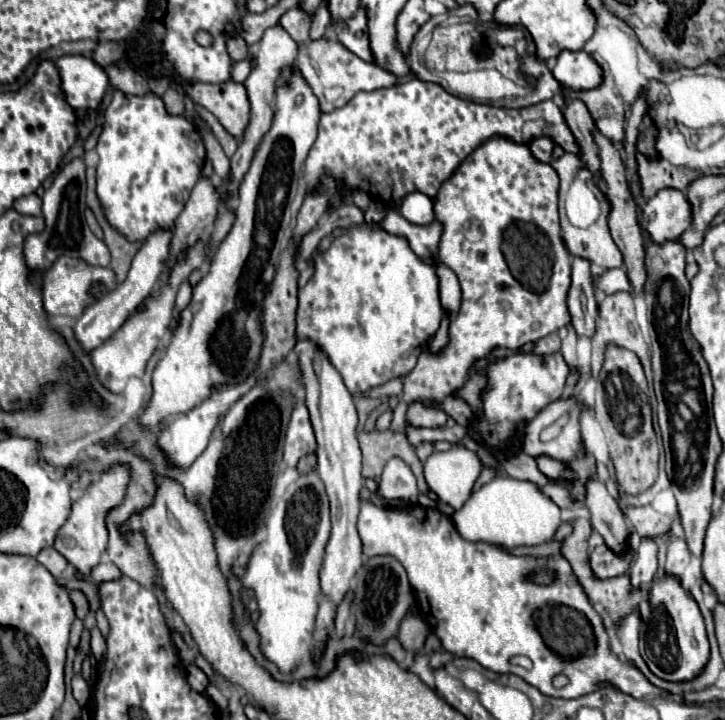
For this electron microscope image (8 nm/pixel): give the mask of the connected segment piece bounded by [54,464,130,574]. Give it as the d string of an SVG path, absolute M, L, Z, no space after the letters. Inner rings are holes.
M112 464L106 472L102 472L84 492L82 496L72 502L72 512L64 526L58 530L54 548L82 574L90 574L90 570L100 562L100 554L106 550L108 544L108 528L106 528L106 516L112 508L120 506L126 488L130 482L130 468L122 464Z

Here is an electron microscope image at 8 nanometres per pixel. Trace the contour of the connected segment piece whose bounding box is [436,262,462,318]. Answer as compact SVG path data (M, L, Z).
M438 262L436 266L436 272L438 272L438 278L440 278L440 300L442 300L442 306L444 310L450 314L450 318L454 318L458 314L458 308L460 308L460 286L458 286L458 280L456 280L456 274Z

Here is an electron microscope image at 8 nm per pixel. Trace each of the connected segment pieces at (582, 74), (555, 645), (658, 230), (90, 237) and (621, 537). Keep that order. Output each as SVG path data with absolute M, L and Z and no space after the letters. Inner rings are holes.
M564 50L558 56L558 62L552 72L558 82L562 82L572 90L596 88L602 84L602 76L604 76L600 64L592 58L592 54L584 50L578 50L578 52Z
M362 500L358 534L362 538L366 556L390 554L404 564L414 590L418 616L430 626L430 630L440 638L442 646L450 654L458 658L472 658L484 668L498 674L516 674L530 686L538 688L542 694L554 698L578 698L612 686L638 700L684 702L684 696L650 684L648 678L632 662L620 660L614 652L610 652L608 642L596 642L594 628L588 618L602 618L594 610L580 582L570 584L570 580L574 580L576 576L564 556L514 556L496 544L466 542L458 534L450 516L442 514L436 508L424 508L420 504L410 504L406 508L380 508L372 502ZM540 570L548 570L552 574L552 580L548 584L536 584L532 576L528 576L538 574ZM554 652L570 662L564 662ZM514 656L528 656L534 666L530 670L512 666L510 658ZM558 672L564 672L570 678L568 686L552 686L552 678Z
M664 188L644 202L640 226L652 236L652 240L676 240L690 224L692 206L680 190Z
M74 158L66 166L60 168L52 186L42 196L42 216L44 216L44 230L36 234L28 234L24 238L24 262L28 272L42 276L48 272L58 256L80 258L90 266L108 266L108 248L102 240L98 240L86 224L84 210L86 210L86 162L84 158Z
M588 478L584 488L584 504L590 510L592 528L604 536L606 544L614 552L622 552L626 548L630 532L624 526L624 516L618 506L618 500L608 492L604 482L600 482L598 478Z

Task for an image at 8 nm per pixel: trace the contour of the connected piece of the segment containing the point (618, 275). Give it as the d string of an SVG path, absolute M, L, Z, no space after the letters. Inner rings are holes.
M612 268L608 270L606 274L602 274L596 282L596 286L600 290L604 290L606 294L612 294L612 292L620 292L620 290L632 290L632 284L626 276L626 270L622 268Z

